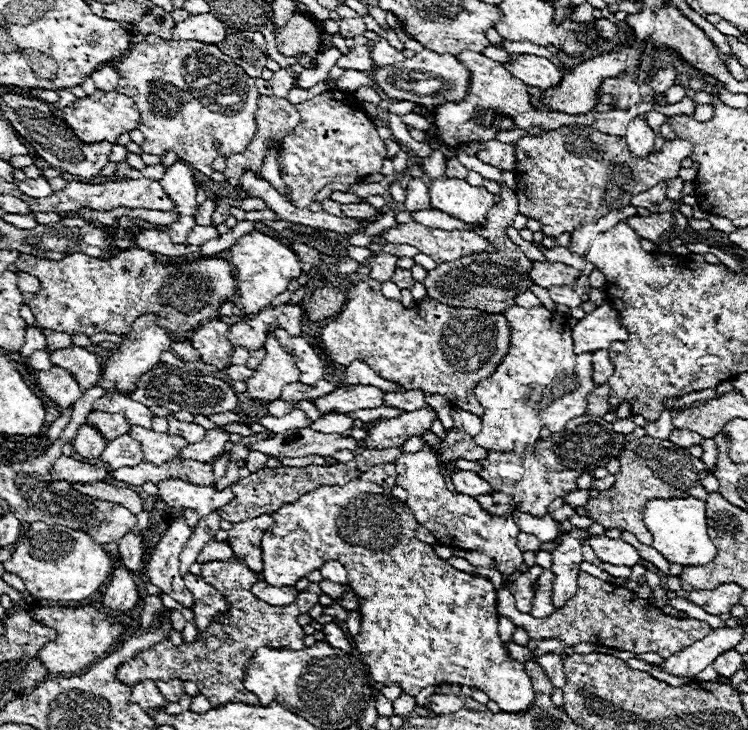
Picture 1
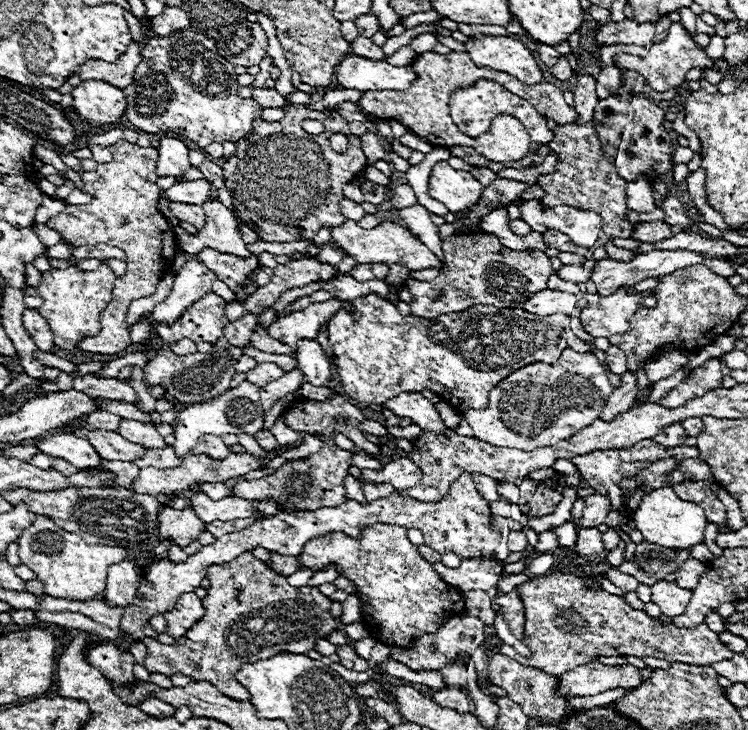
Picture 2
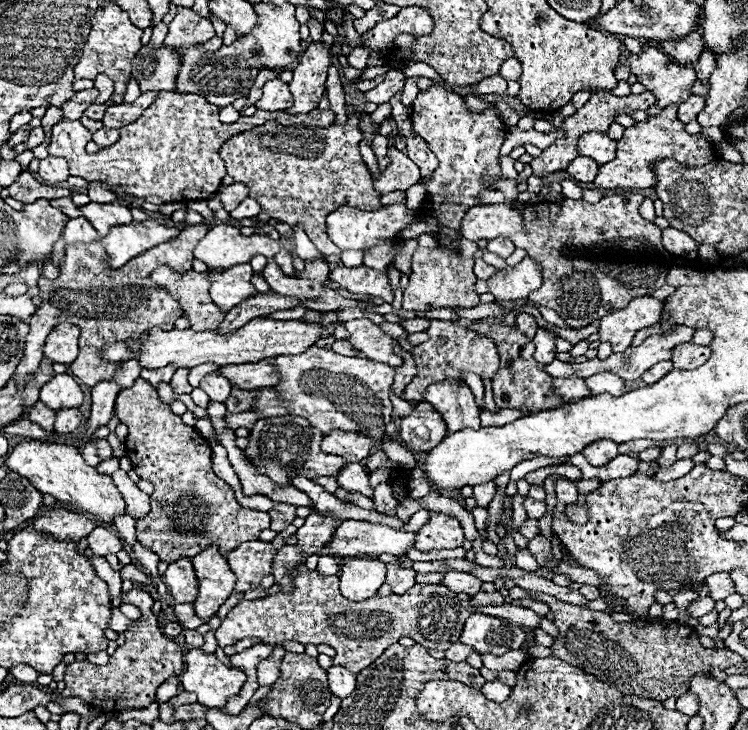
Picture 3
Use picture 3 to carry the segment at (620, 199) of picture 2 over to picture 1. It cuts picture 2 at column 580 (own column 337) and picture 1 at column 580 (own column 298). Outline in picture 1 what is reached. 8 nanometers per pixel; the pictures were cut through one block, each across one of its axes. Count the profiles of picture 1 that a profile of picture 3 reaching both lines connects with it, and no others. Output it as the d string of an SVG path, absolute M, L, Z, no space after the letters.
M570 124L540 136L524 136L516 142L516 194L520 214L542 224L544 236L558 238L564 232L596 222L610 210L624 208L630 198L678 176L680 162L692 154L690 140L668 140L662 152L640 160L630 156L626 140L596 132L590 126Z

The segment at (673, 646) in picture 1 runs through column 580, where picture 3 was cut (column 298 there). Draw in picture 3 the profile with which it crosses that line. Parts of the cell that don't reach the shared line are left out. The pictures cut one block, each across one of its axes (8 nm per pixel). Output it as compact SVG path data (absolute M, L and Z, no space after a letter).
M316 570L292 572L294 590L266 596L264 600L242 600L236 604L216 630L220 648L232 646L244 638L260 638L268 644L284 640L300 644L328 644L336 650L332 662L358 674L372 664L386 648L398 642L400 636L410 636L424 648L448 650L464 628L470 612L458 596L444 586L414 586L406 594L390 594L386 598L352 602L340 596L338 576L320 576Z

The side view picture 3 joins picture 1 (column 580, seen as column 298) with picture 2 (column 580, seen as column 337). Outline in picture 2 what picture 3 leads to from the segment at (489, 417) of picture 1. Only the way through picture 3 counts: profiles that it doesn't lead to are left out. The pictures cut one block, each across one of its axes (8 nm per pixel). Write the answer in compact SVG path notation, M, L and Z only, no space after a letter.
M566 348L562 352L562 356L556 360L556 364L536 362L526 368L520 368L520 372L512 372L510 376L506 376L490 392L488 408L468 410L468 412L464 412L464 418L468 420L468 424L474 430L474 436L478 440L490 442L494 446L506 446L506 448L518 448L518 450L530 452L536 448L556 446L560 440L566 440L566 438L574 436L578 430L590 426L596 418L600 418L602 406L606 404L612 390L614 388L608 380L604 366L598 362L598 358L592 352L580 354L580 352L574 352L572 348Z

